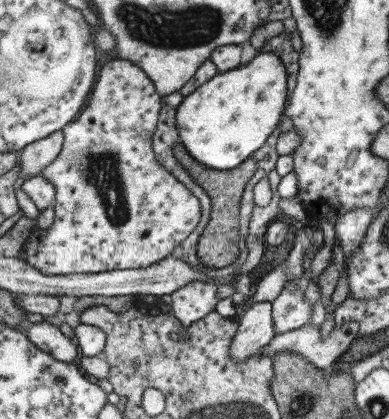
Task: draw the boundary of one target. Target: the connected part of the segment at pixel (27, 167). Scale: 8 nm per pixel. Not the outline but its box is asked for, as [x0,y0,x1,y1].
[19,131,64,180]

